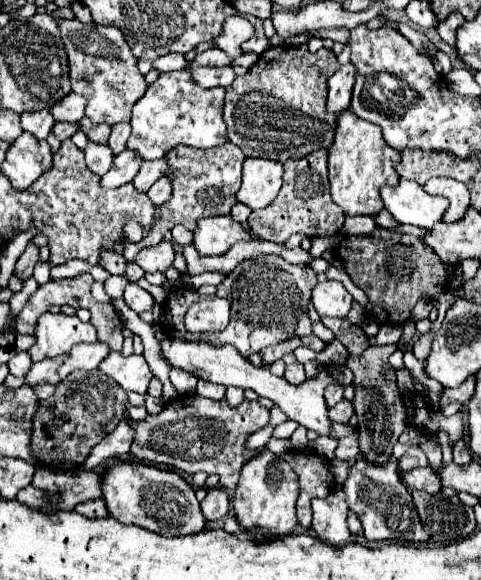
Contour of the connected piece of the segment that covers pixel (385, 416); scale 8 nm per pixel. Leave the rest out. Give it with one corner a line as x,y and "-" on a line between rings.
397,343
383,345
383,347
369,347
359,357
349,357
345,363
353,371
355,383
357,383
353,407
359,419
359,451
371,465
389,463
391,449
407,427
405,405
401,403
401,391
395,383
395,373
383,371
383,369
391,369
389,355
395,349
397,349

